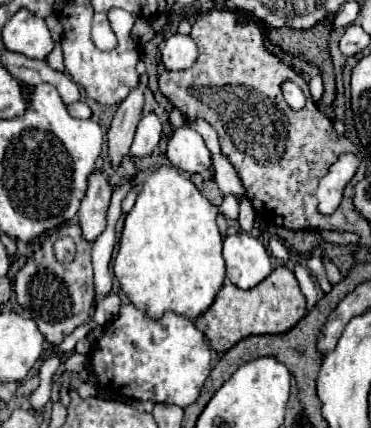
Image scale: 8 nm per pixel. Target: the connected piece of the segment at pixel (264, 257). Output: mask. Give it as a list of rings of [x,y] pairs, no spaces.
[[[236,232],[224,238],[226,278],[240,290],[250,290],[260,284],[270,272],[270,252],[258,238]]]

